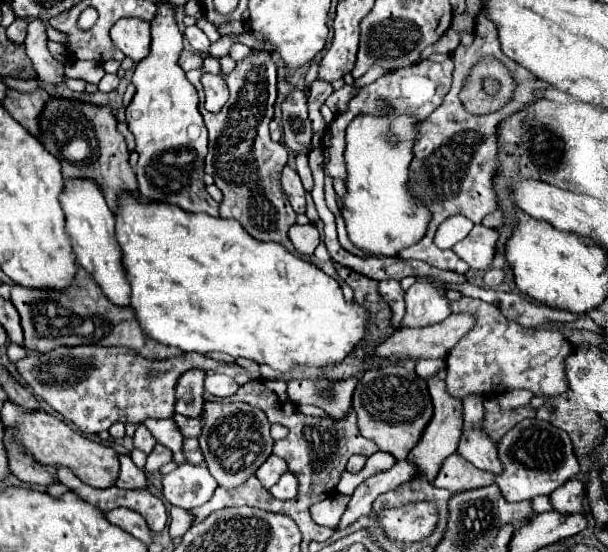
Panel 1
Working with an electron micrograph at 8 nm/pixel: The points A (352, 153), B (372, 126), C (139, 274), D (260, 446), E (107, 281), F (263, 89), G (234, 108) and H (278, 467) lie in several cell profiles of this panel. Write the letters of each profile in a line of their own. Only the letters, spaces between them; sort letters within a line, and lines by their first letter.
A B
C
D
E
F G
H

